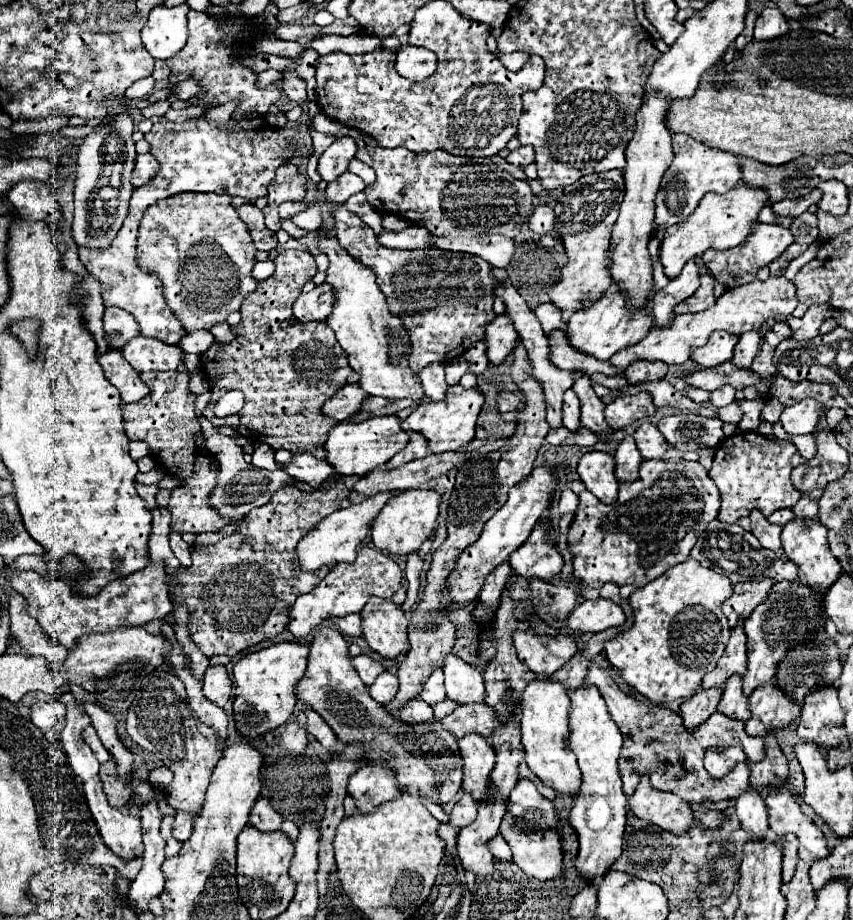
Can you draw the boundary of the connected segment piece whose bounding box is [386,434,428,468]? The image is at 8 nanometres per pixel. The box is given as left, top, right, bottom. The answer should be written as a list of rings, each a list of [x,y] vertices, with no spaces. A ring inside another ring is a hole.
[[[410,434],[410,444],[404,450],[400,450],[386,466],[388,468],[398,468],[398,466],[402,466],[402,464],[406,464],[410,460],[418,460],[418,458],[422,458],[426,454],[428,454],[426,438],[422,438],[420,434]]]

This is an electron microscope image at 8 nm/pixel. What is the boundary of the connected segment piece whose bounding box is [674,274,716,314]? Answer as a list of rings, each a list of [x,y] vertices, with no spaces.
[[[704,274],[700,276],[700,288],[690,296],[686,298],[684,302],[680,302],[674,310],[674,314],[690,314],[690,312],[702,312],[706,310],[708,306],[712,306],[716,300],[714,300],[714,294],[712,294],[712,288],[714,288],[714,280]]]

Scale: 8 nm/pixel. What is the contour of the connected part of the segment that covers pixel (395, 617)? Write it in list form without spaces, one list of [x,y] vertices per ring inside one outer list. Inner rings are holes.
[[[378,596],[370,598],[370,602],[362,608],[360,618],[362,638],[374,652],[384,658],[394,658],[408,652],[408,618],[392,600],[380,600]]]

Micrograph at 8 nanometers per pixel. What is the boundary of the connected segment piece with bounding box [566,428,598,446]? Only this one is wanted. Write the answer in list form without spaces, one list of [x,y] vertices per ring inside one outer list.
[[[580,428],[578,432],[578,438],[572,438],[570,442],[566,444],[578,444],[578,446],[592,446],[598,442],[598,434],[594,434],[592,430],[586,430],[586,428]]]

